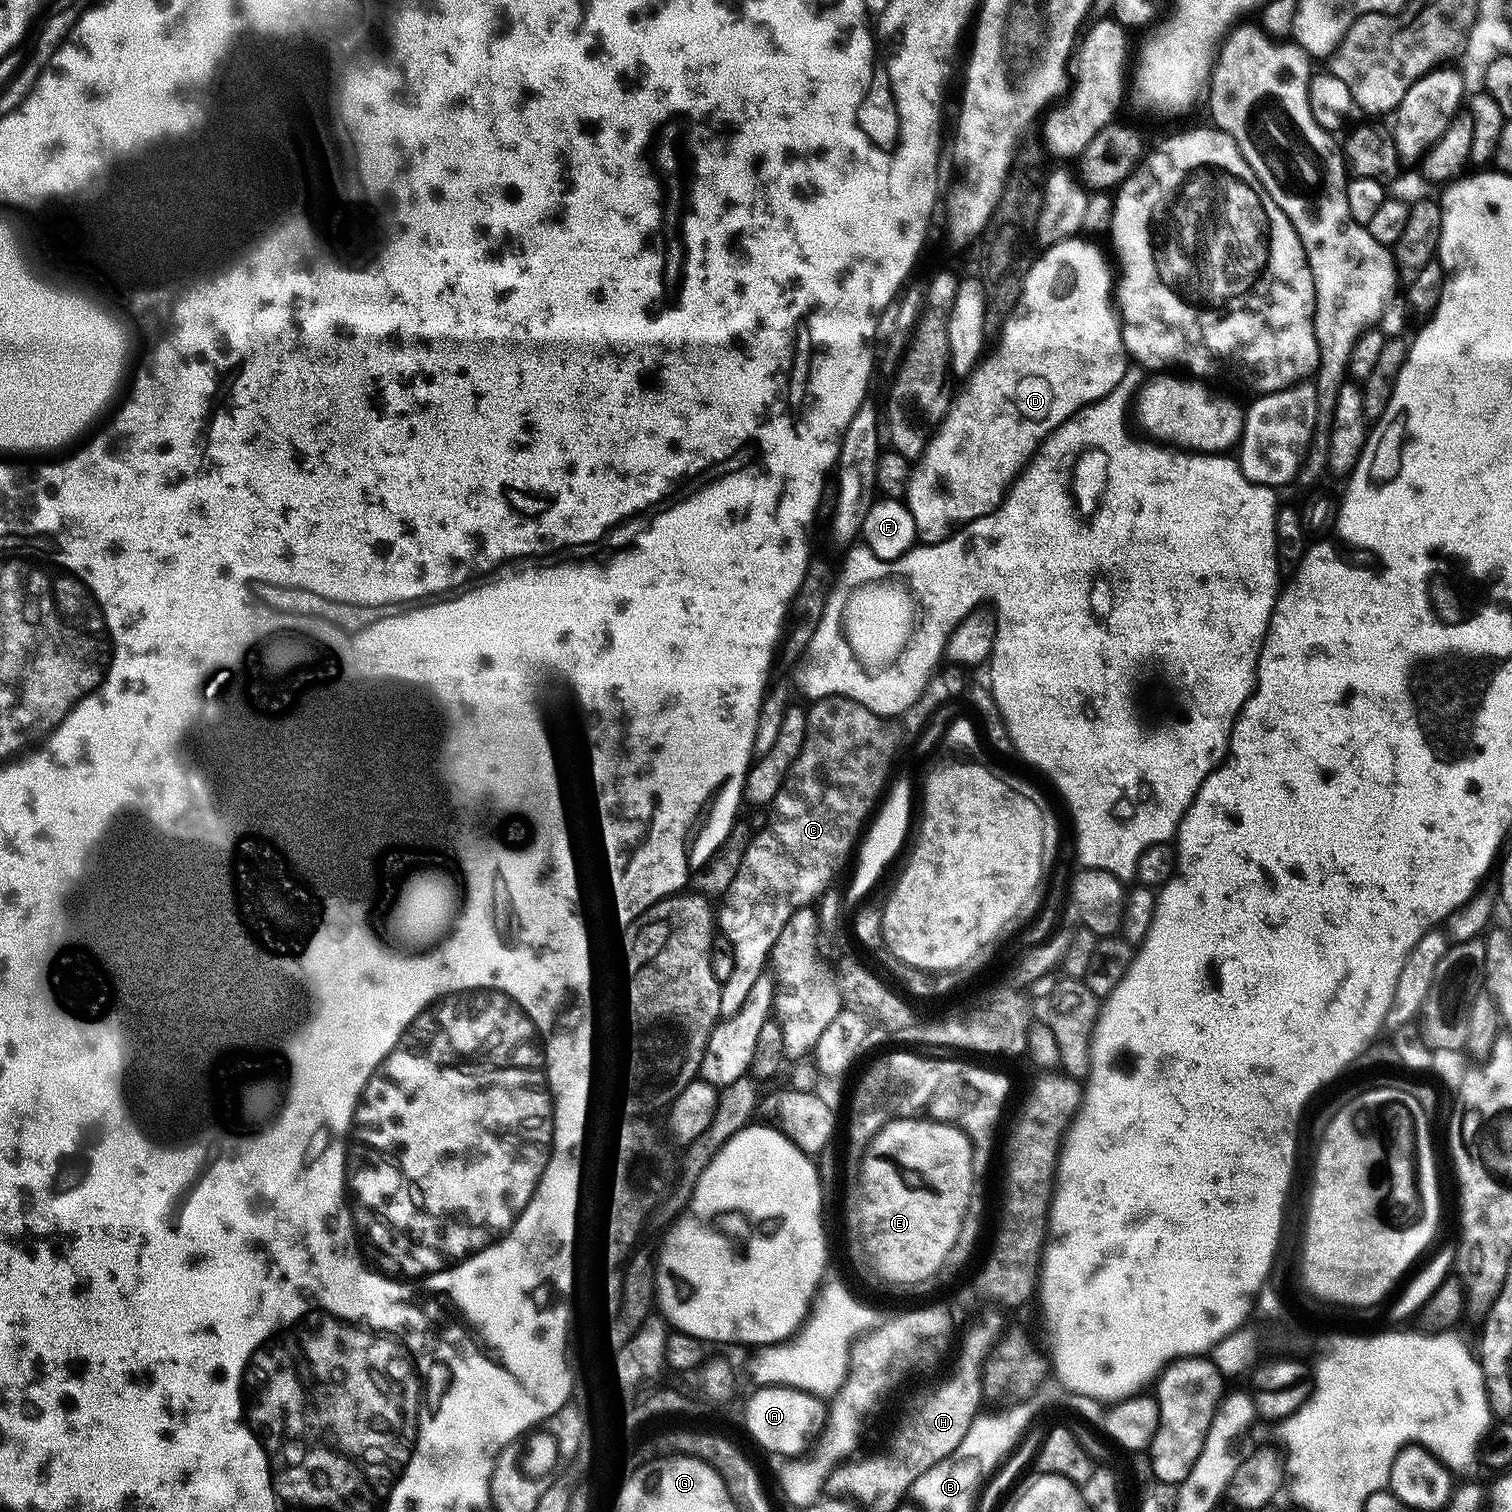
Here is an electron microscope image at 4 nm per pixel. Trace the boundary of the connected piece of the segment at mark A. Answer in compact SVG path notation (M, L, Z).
M760 1386L755 1389L749 1400L746 1400L747 1417L744 1424L750 1428L750 1437L753 1441L765 1447L768 1454L777 1452L780 1456L796 1456L799 1452L807 1453L813 1447L814 1441L824 1431L826 1419L826 1404L821 1397L812 1396L797 1388L777 1388L775 1386Z

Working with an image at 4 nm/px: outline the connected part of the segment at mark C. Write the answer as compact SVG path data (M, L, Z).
M827 696L807 709L806 738L798 758L790 766L788 777L778 790L768 825L743 849L740 869L723 897L724 909L718 912L718 928L732 943L736 965L720 990L720 1015L731 1018L748 1000L750 990L766 972L772 948L789 927L800 908L815 905L833 887L844 867L849 867L854 849L886 788L884 779L896 752L896 732L885 717L866 710L845 696Z

